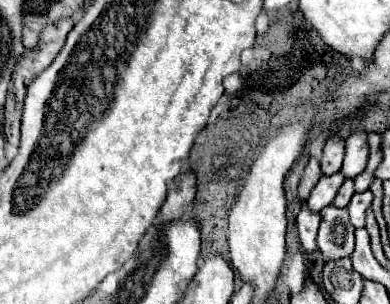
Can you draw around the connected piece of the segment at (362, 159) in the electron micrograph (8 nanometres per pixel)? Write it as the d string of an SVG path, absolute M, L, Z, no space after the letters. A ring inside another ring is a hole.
M355 132L345 140L345 160L341 174L345 178L355 178L361 170L365 170L369 158L369 146L367 146L367 134Z

